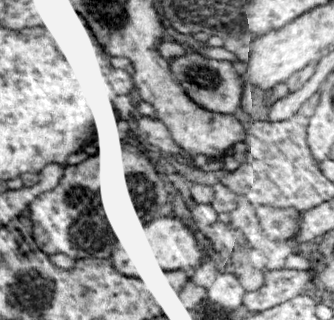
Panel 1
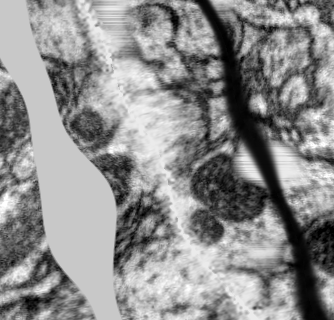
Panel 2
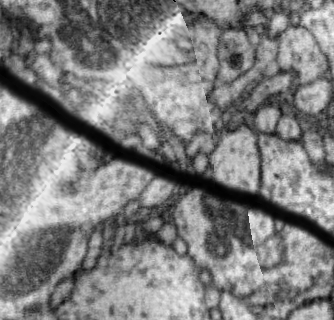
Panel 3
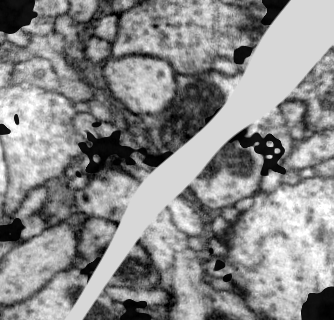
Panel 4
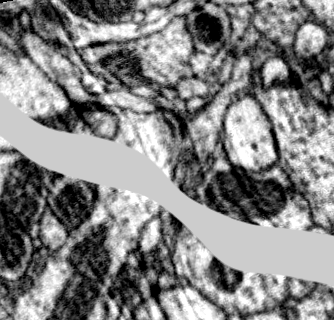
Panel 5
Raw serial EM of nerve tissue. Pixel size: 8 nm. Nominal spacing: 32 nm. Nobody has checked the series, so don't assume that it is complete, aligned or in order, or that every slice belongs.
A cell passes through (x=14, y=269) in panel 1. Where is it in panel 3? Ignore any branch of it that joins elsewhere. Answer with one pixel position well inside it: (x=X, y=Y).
(x=301, y=203)

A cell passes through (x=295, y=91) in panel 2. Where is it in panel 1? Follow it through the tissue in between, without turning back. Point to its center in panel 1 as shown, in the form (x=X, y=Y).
(x=224, y=290)

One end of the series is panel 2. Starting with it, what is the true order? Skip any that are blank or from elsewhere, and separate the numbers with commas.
2, 5, 3, 4, 1

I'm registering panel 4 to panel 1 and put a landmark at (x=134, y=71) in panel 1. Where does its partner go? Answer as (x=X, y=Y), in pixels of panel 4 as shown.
(x=200, y=275)

